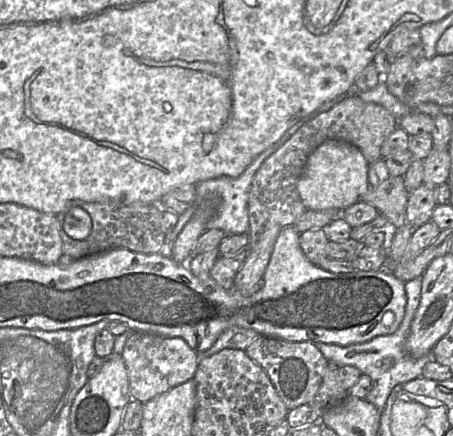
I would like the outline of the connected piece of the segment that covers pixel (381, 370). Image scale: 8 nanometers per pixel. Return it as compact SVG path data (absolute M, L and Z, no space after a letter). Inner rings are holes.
M416 277L408 282L405 282L405 293L407 297L405 313L401 324L394 333L376 336L367 342L348 346L340 346L334 343L315 343L317 348L328 361L331 361L338 366L354 366L358 368L362 374L370 377L372 388L365 400L374 405L379 411L384 409L387 399L395 386L422 376L423 367L431 358L431 355L425 355L420 358L412 358L407 354L404 346L406 338L409 334L411 322L419 306L421 287L421 277Z

